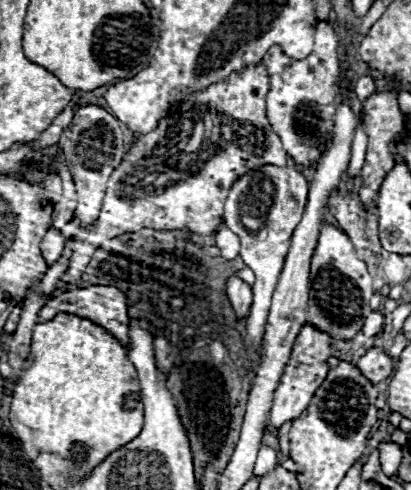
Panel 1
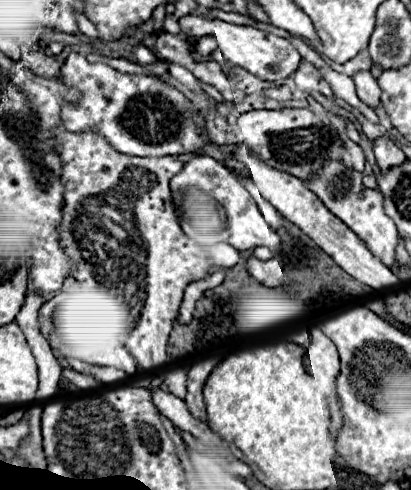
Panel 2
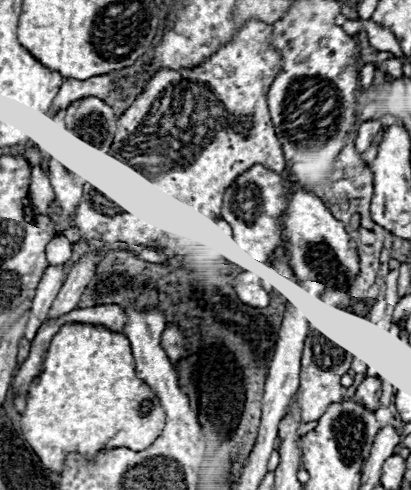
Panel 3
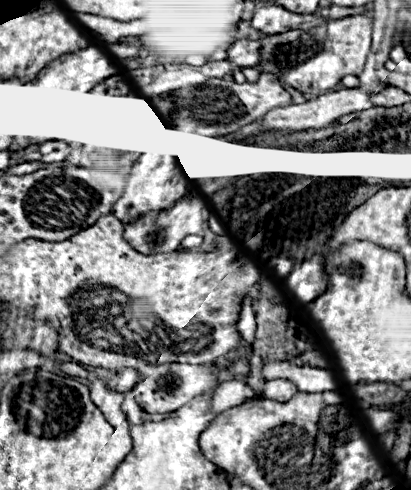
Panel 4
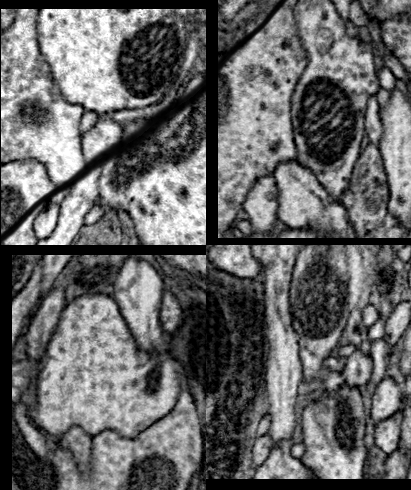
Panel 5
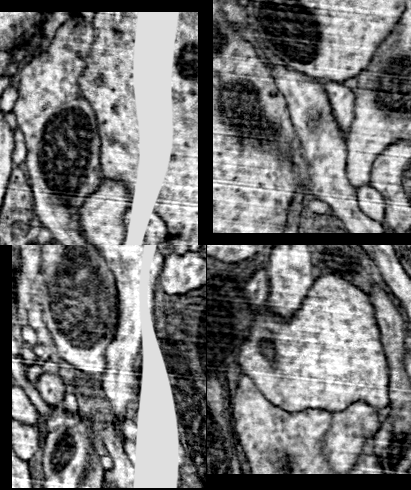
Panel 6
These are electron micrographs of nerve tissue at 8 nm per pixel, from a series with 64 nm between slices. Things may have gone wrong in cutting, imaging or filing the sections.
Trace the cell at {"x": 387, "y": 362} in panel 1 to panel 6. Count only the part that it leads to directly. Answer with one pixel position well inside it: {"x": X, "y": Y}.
{"x": 51, "y": 388}

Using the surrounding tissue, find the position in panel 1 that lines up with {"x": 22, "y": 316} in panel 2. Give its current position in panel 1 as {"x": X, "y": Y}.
{"x": 81, "y": 94}

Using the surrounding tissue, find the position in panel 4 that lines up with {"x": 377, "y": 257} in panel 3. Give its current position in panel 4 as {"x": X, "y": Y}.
{"x": 141, "y": 70}

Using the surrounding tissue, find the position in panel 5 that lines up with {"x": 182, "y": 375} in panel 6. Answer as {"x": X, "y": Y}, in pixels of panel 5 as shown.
{"x": 247, "y": 362}

